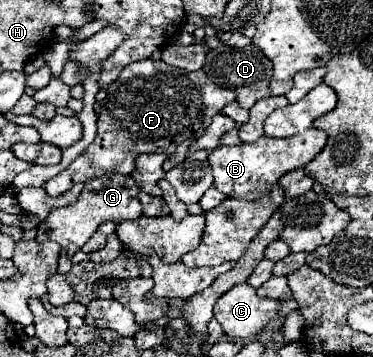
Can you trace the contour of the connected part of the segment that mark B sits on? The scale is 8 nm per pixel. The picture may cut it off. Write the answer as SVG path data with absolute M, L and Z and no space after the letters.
M307 129L299 135L287 137L287 139L273 139L273 137L259 137L251 145L235 145L227 147L221 145L209 153L209 165L213 167L215 175L215 187L225 193L231 199L243 199L243 201L255 201L265 195L265 191L273 189L281 175L293 169L305 167L327 143L327 133L321 129Z

